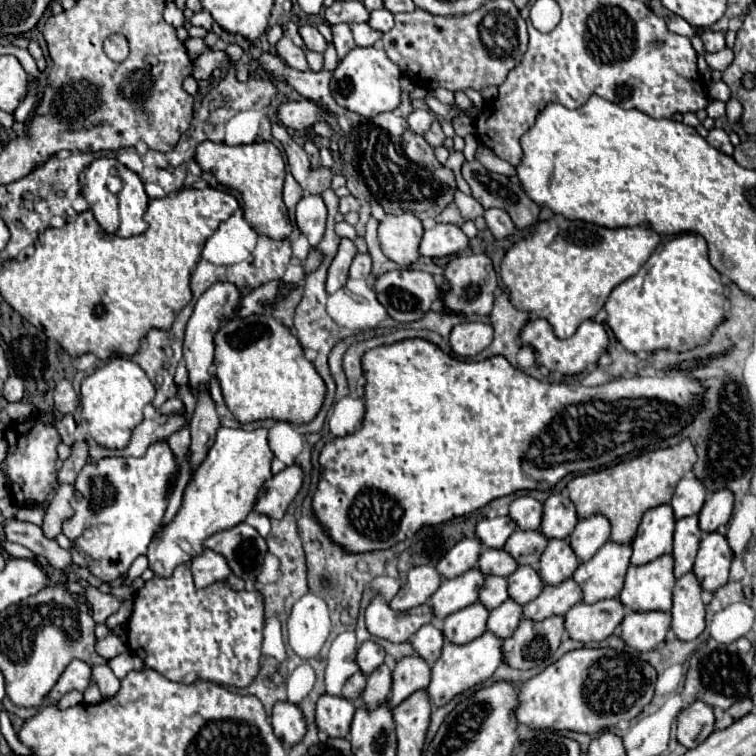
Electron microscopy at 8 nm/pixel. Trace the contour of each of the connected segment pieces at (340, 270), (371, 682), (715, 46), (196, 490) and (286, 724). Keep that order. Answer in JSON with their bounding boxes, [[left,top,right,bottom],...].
[[327,239,357,293],[359,665,391,709],[701,29,725,53],[147,427,273,577],[271,701,305,751]]

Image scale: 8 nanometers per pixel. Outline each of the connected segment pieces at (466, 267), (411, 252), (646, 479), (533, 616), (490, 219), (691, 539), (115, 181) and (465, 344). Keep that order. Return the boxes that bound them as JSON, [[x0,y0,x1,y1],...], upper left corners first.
[[443,253,497,315],[379,213,423,267],[567,439,697,545],[523,579,581,621],[485,209,515,239],[673,517,701,577],[81,157,149,237],[449,323,493,357]]

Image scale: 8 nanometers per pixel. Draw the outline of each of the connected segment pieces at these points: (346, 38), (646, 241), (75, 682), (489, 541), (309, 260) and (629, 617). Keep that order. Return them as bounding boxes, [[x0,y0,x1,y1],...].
[[331,23,355,59],[501,215,663,339],[49,659,91,701],[475,517,515,549],[301,249,321,273],[621,611,671,653]]

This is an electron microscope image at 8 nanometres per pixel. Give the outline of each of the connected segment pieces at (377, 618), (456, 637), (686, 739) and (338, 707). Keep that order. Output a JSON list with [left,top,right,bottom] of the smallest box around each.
[[365,597,433,643],[443,603,489,645],[677,701,715,749],[315,695,355,737]]

